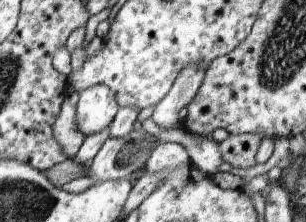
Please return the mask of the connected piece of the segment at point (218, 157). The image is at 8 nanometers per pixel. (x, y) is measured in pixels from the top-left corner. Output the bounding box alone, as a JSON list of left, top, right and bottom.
[142,118,224,176]

